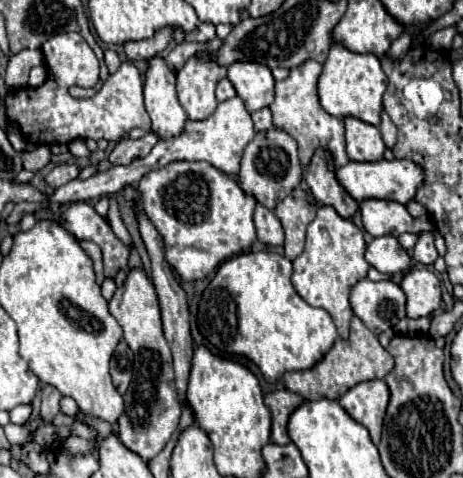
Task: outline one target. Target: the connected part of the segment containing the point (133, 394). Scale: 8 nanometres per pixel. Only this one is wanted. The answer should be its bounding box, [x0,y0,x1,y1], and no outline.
[109,269,181,461]

